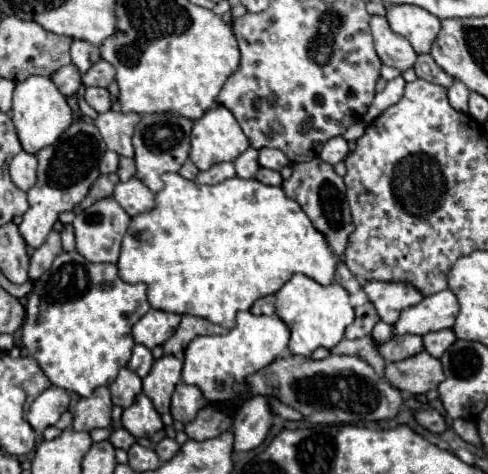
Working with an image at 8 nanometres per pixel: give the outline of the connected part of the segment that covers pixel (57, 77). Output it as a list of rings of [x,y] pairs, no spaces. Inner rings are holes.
[[[69,64],[69,66],[63,66],[57,72],[53,72],[51,80],[55,82],[55,86],[59,88],[59,92],[63,96],[71,96],[81,84],[81,74],[77,72],[77,68],[73,64]]]

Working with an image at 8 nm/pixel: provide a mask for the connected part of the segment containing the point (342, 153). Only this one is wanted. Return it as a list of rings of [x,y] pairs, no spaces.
[[[337,136],[337,138],[329,140],[329,142],[323,146],[323,150],[319,152],[319,158],[325,160],[327,164],[337,164],[337,162],[345,160],[347,152],[349,152],[349,148],[347,148],[347,140],[341,138],[341,136]]]

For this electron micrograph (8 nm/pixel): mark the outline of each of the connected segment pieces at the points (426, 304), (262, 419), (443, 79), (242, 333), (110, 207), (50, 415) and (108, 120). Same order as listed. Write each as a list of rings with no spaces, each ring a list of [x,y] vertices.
[[[449,290],[425,296],[419,304],[405,308],[393,324],[393,334],[419,334],[453,328],[457,318],[457,298]]]
[[[255,396],[237,408],[231,428],[235,436],[233,452],[249,452],[257,448],[265,440],[273,418],[275,416],[269,412],[269,400],[263,396]]]
[[[421,54],[421,56],[417,56],[415,72],[417,72],[419,78],[423,78],[423,80],[427,80],[427,82],[433,82],[433,84],[439,84],[439,86],[443,86],[443,88],[449,88],[449,86],[453,84],[453,78],[435,64],[435,60],[433,60],[431,54]]]
[[[239,312],[237,324],[225,336],[197,336],[185,350],[183,382],[201,388],[209,402],[231,400],[245,386],[245,378],[263,370],[281,356],[289,342],[289,328],[277,316],[255,316]]]
[[[105,198],[89,206],[87,210],[79,212],[73,220],[73,230],[77,238],[77,252],[85,256],[89,262],[111,262],[117,264],[119,250],[121,250],[121,238],[125,236],[125,228],[129,226],[127,212],[113,200]]]
[[[47,388],[29,408],[27,420],[35,432],[43,432],[47,426],[53,426],[59,416],[69,408],[69,394],[63,388]]]
[[[105,112],[99,114],[95,120],[95,126],[99,128],[103,142],[107,144],[109,150],[117,152],[119,156],[133,156],[133,144],[131,144],[131,136],[133,136],[133,128],[137,124],[141,116],[137,114],[123,114],[123,112]]]

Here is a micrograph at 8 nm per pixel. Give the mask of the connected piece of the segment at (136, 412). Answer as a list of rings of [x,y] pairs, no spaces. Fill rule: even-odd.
[[[139,394],[135,402],[123,410],[123,426],[135,436],[135,438],[149,438],[157,430],[163,428],[161,416],[155,412],[151,400],[145,394]]]

